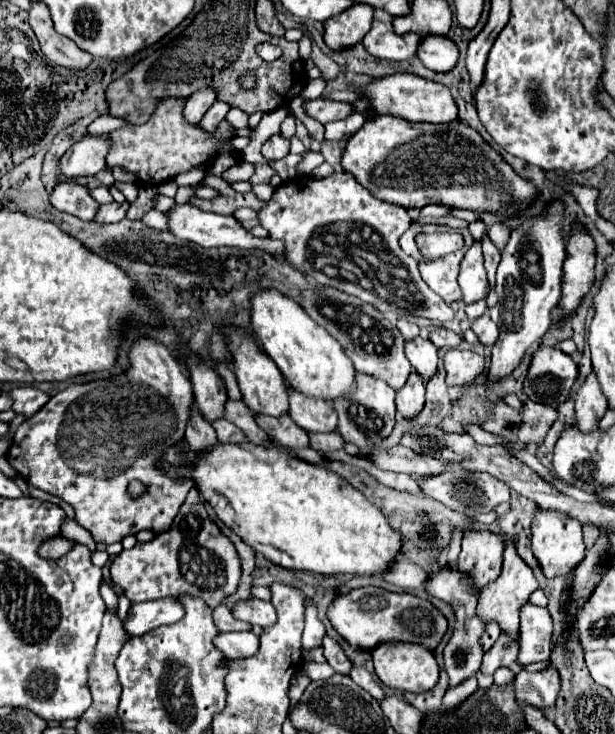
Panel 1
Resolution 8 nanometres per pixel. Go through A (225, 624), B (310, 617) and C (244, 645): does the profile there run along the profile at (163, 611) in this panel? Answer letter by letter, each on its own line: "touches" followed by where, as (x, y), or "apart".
A: apart
B: apart
C: apart

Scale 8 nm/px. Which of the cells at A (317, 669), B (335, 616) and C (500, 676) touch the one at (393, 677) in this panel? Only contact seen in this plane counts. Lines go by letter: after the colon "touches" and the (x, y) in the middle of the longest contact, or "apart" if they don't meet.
A: apart
B: touches (403, 642)
C: apart

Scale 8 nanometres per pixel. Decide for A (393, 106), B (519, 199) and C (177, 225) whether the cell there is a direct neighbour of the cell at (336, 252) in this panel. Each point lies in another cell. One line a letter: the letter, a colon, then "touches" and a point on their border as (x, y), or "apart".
A: apart
B: touches (374, 194)
C: touches (282, 241)

